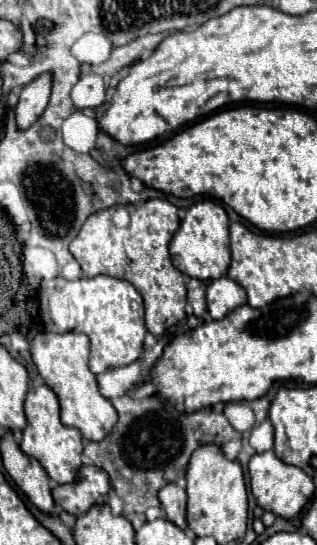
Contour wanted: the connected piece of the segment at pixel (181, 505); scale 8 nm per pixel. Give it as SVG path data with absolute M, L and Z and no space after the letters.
M167 483L159 495L157 495L161 507L167 513L167 519L171 523L175 523L177 527L185 529L187 521L185 521L185 513L187 513L187 493L185 489L181 489L177 483Z

